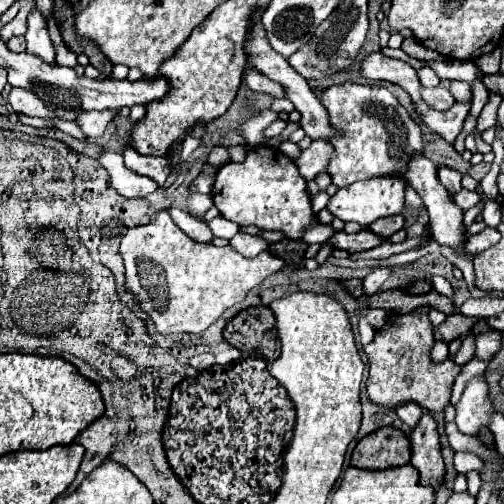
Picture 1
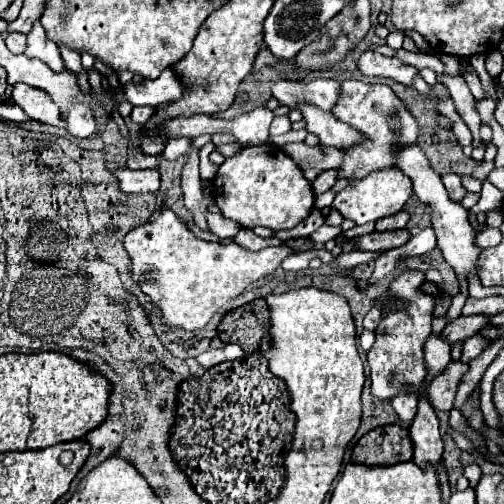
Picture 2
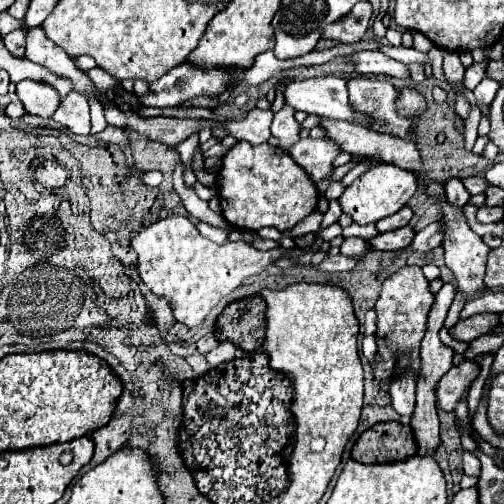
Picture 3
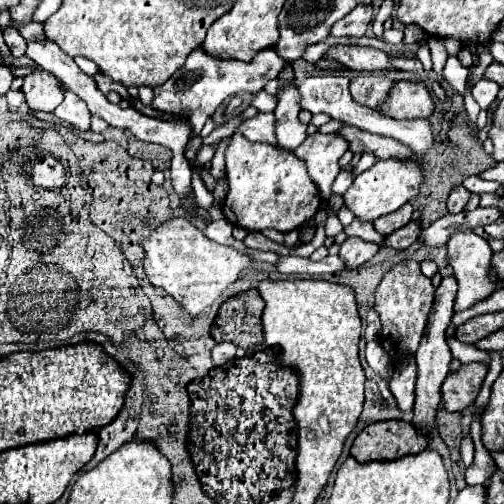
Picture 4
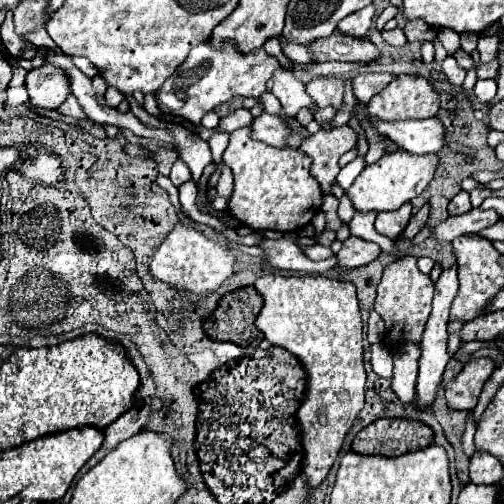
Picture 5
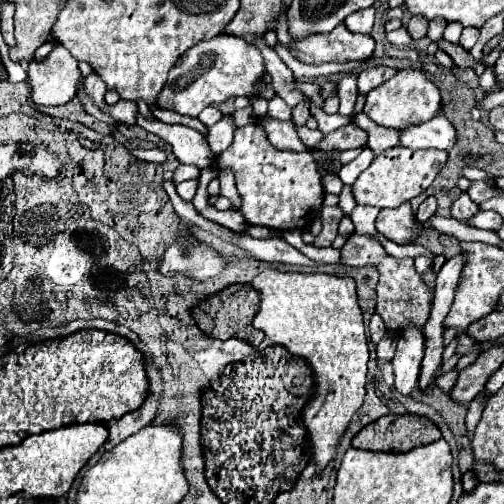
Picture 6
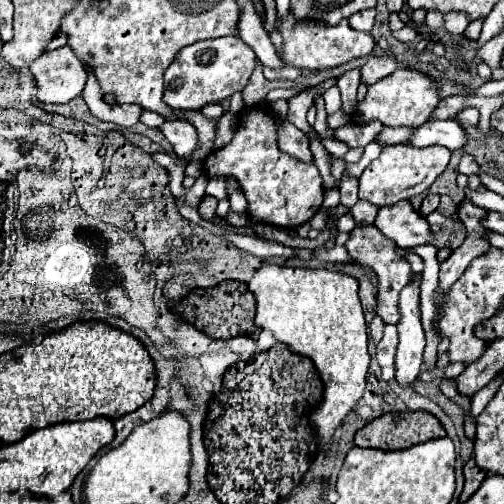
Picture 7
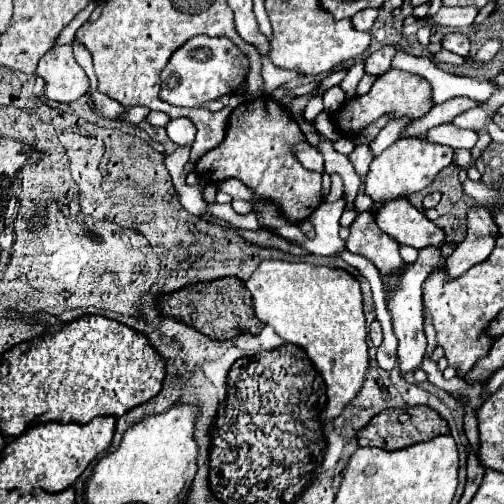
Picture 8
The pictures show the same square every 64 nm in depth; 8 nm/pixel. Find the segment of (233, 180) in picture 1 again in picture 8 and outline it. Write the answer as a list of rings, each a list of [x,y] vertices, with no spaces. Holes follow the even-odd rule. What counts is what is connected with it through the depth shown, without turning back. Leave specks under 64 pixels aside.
[[[258,96],[232,110],[222,144],[206,152],[194,164],[194,170],[202,180],[212,184],[238,178],[258,196],[274,200],[288,220],[300,222],[306,220],[322,200],[322,175],[302,168],[296,160],[294,146],[302,142],[306,142],[306,134],[286,108],[282,108],[272,96]]]

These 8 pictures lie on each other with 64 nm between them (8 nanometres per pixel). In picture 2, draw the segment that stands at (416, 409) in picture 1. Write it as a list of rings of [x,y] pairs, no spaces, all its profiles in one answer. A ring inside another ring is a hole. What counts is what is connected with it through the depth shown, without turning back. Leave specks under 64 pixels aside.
[[[400,392],[398,396],[392,398],[392,408],[400,416],[400,420],[412,422],[412,418],[416,414],[416,402],[418,402],[416,392]]]

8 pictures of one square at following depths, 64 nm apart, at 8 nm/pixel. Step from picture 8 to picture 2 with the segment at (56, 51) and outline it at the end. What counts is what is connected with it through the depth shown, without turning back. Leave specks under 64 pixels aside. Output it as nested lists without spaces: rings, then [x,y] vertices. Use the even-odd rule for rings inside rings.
[[[16,84],[12,90],[12,100],[32,118],[52,126],[62,126],[56,104],[52,104],[52,96],[44,96],[40,88],[28,88],[26,84]]]

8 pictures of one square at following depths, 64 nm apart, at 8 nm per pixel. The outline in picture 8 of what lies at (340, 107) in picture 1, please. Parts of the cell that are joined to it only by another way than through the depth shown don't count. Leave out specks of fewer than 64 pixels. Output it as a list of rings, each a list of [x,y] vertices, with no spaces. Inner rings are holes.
[[[388,44],[382,46],[380,50],[372,52],[368,56],[368,60],[366,60],[366,72],[368,74],[376,74],[376,76],[384,74],[390,68],[390,60],[392,60],[394,54],[396,54],[396,48],[394,46],[388,46]]]

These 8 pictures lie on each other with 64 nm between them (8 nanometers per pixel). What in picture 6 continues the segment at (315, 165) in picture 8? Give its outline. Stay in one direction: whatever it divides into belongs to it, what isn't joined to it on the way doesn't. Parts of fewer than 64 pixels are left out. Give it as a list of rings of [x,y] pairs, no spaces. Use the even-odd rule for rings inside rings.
[[[262,116],[262,124],[264,124],[268,140],[278,150],[288,150],[288,152],[306,152],[308,150],[306,144],[298,138],[296,126],[292,122],[282,122],[282,120],[274,120],[270,116]]]

